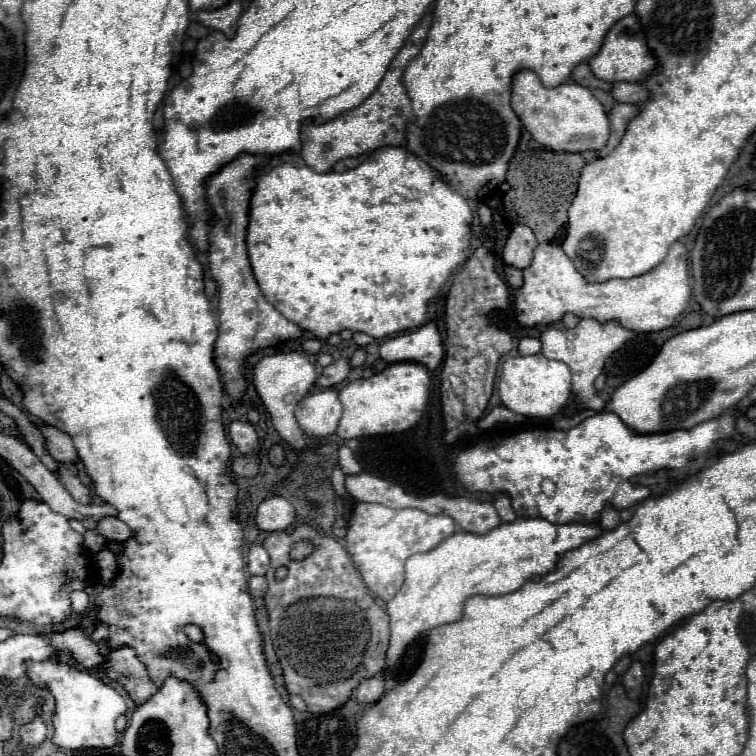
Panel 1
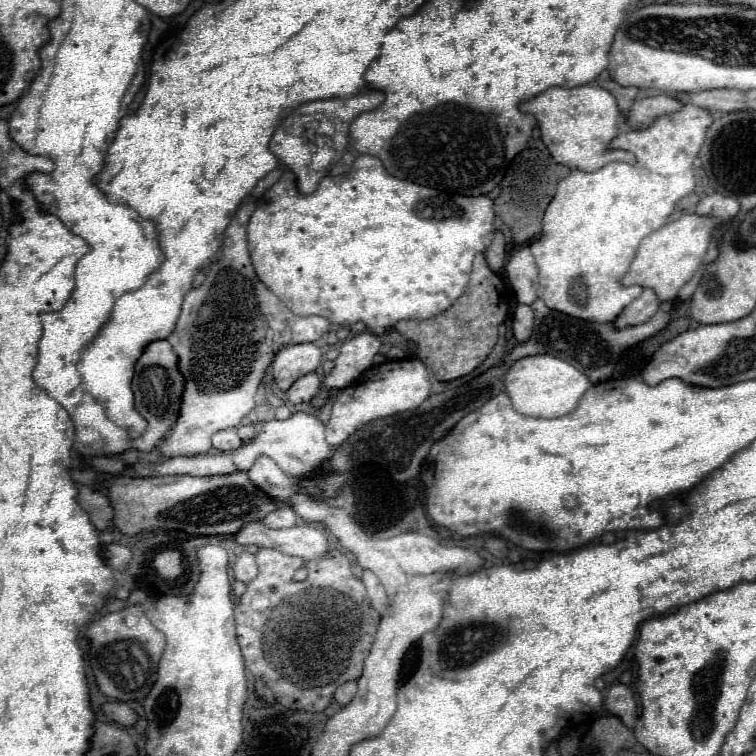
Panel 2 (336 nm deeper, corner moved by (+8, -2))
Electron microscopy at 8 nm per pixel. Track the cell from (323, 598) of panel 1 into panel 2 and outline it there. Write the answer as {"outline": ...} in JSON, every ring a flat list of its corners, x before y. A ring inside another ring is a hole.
{"outline":[[260,548,256,562,258,576,248,582,246,592,236,604,236,632,246,668,258,680,266,682,266,686,270,686,282,706,290,710,322,712,330,704,334,690,340,684,360,676,364,658,374,642,380,616,368,604,362,580,352,572,348,556,340,550,332,550,324,560,310,560,308,564,296,556,288,556,272,548],[302,566,308,568,308,576,306,580,296,582,294,576]]}

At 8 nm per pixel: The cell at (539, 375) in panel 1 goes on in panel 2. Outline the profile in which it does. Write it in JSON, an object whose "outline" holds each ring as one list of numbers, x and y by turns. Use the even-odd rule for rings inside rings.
{"outline":[[526,356,524,360,518,360,506,372,504,384,516,412,540,418,556,418,572,412,584,392,592,386,586,374,564,360,556,360,556,356]]}

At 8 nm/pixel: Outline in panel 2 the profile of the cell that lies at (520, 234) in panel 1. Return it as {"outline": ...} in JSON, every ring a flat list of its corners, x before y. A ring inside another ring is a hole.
{"outline":[[528,246,518,248,506,264,508,282,516,294,518,304,532,304,538,294,538,268]]}

